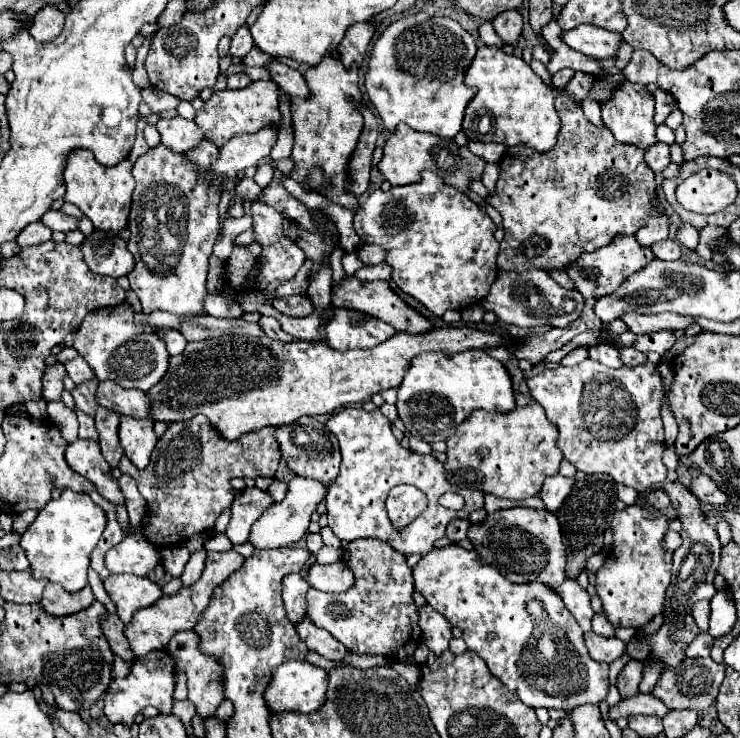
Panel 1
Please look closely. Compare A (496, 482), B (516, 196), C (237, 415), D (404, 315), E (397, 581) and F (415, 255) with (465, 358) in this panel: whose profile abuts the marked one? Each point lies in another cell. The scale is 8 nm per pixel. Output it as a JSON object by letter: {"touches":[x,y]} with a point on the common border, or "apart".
{"A":{"touches":[486,410]},"B":"apart","C":{"touches":[435,351]},"D":"apart","E":"apart","F":"apart"}

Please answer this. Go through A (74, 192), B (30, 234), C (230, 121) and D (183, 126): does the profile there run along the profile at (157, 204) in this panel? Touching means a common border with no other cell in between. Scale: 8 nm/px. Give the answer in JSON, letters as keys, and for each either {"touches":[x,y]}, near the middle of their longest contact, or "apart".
{"A":{"touches":[131,195]},"B":"apart","C":{"touches":[249,132]},"D":{"touches":[172,149]}}

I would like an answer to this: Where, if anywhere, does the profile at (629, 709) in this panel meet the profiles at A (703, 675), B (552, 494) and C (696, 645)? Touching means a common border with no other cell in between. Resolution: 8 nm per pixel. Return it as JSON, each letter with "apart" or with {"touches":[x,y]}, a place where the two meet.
{"A":{"touches":[660,700]},"B":"apart","C":"apart"}

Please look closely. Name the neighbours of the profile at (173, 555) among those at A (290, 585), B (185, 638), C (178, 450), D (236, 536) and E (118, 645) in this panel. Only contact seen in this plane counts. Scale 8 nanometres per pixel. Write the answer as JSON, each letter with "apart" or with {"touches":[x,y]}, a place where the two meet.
{"A":"apart","B":"apart","C":{"touches":[172,544]},"D":"apart","E":"apart"}

